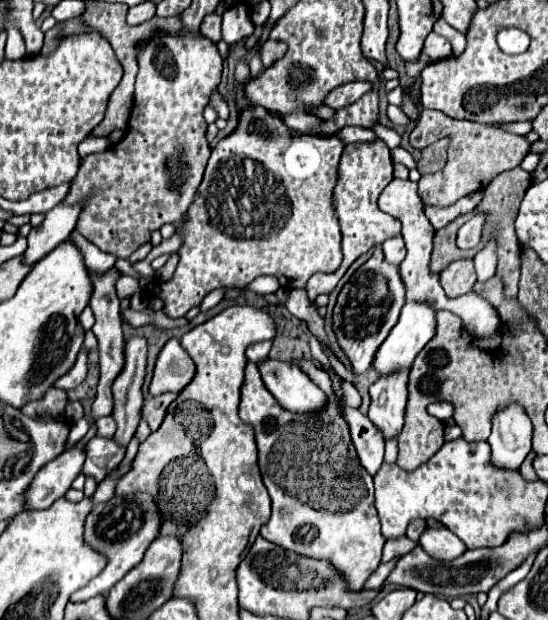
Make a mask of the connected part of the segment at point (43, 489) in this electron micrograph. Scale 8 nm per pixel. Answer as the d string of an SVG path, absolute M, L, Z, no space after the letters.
M72 447L46 463L24 491L24 511L48 509L56 499L64 497L72 481L82 471L82 463L84 453L80 447Z

